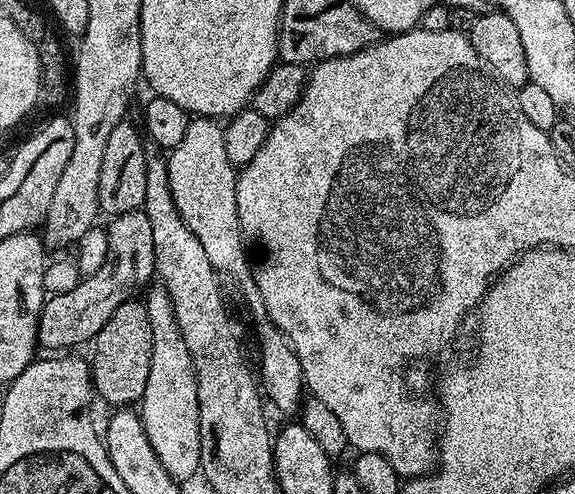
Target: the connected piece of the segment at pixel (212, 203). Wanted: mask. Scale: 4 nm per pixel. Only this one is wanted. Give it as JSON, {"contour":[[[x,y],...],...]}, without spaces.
{"contour":[[[188,119],[185,138],[181,138],[181,143],[176,148],[170,149],[169,155],[167,156],[169,190],[173,194],[173,202],[177,202],[177,210],[181,214],[185,226],[189,226],[189,230],[193,230],[193,234],[197,234],[197,238],[201,238],[201,246],[204,248],[205,254],[209,254],[209,262],[213,262],[215,271],[220,274],[235,272],[236,278],[241,283],[247,284],[244,286],[243,292],[247,295],[247,304],[251,307],[251,316],[255,320],[260,319],[255,324],[255,332],[259,335],[258,383],[261,385],[266,399],[270,403],[272,400],[275,403],[276,410],[281,415],[287,416],[283,418],[295,418],[300,415],[305,399],[305,385],[303,383],[301,362],[297,362],[297,354],[293,350],[293,346],[279,333],[275,323],[272,320],[264,318],[267,315],[267,311],[263,305],[263,300],[259,296],[259,291],[255,289],[255,285],[252,283],[253,272],[249,267],[249,252],[245,247],[243,231],[237,218],[237,194],[235,193],[237,168],[231,164],[225,152],[225,134],[223,131],[224,125],[218,119]]]}

